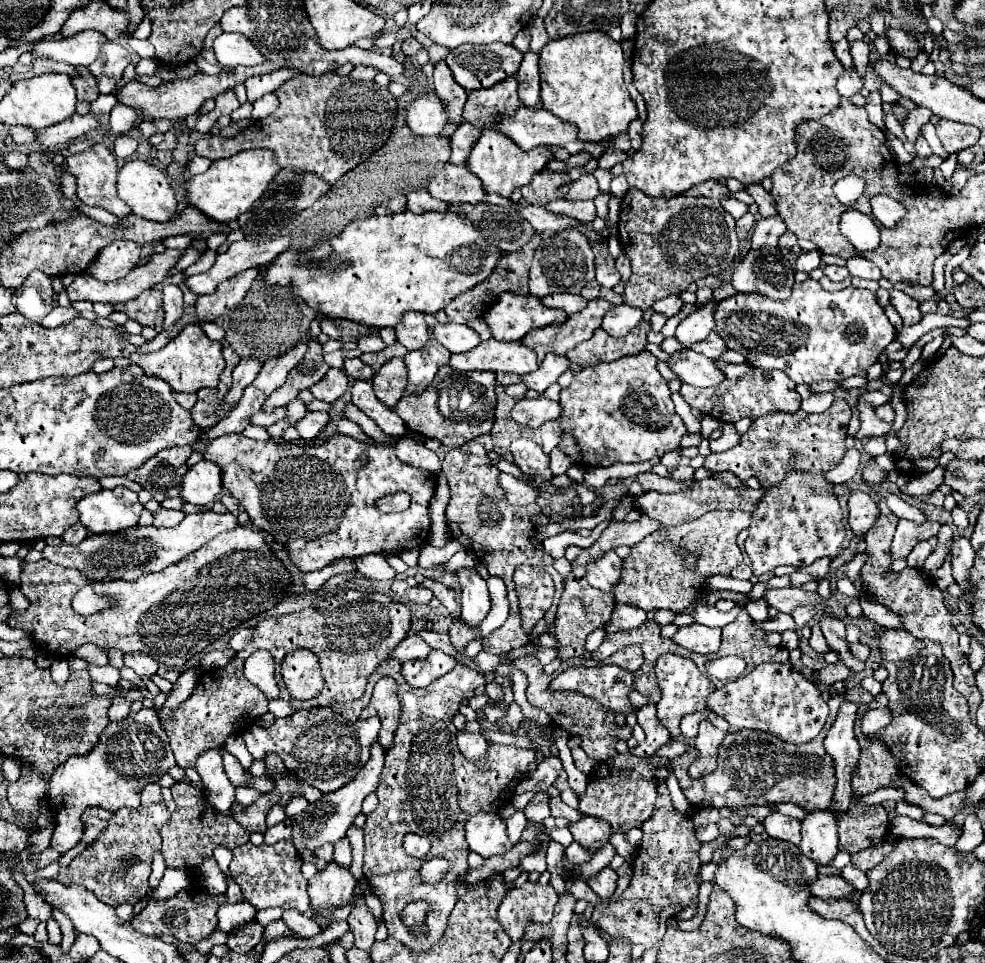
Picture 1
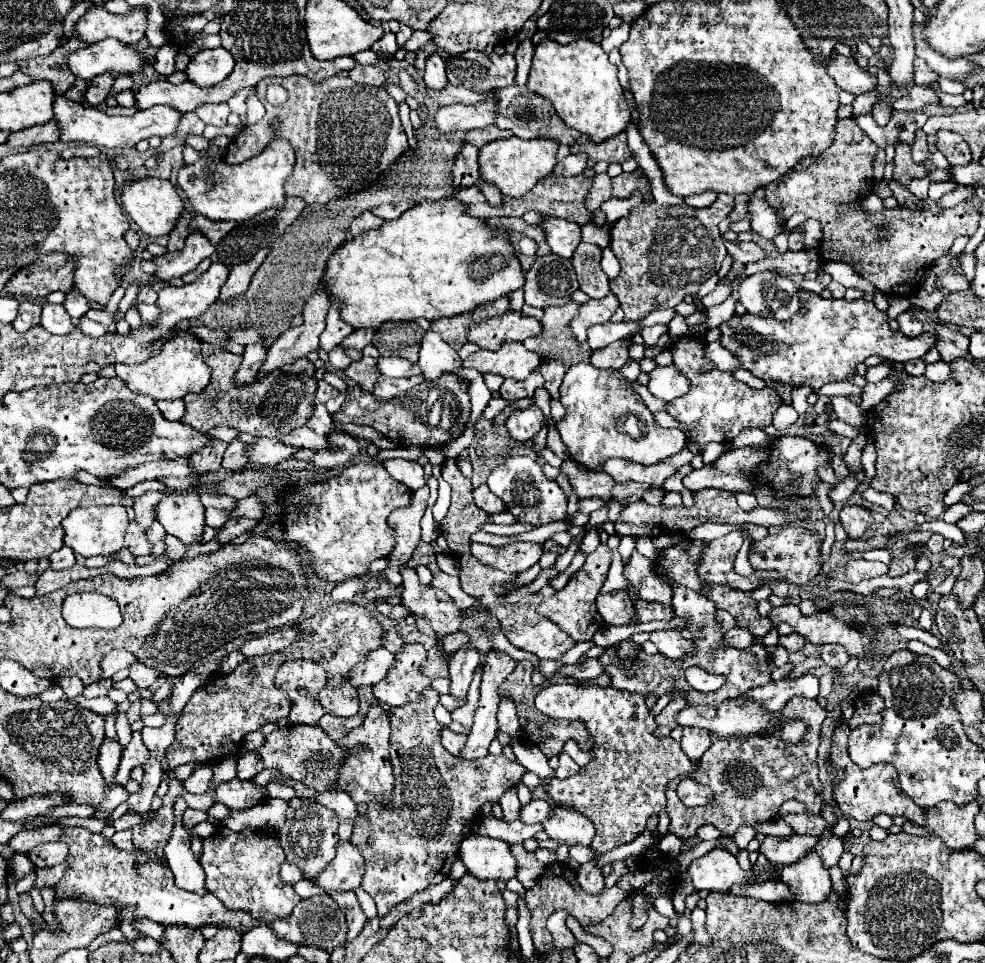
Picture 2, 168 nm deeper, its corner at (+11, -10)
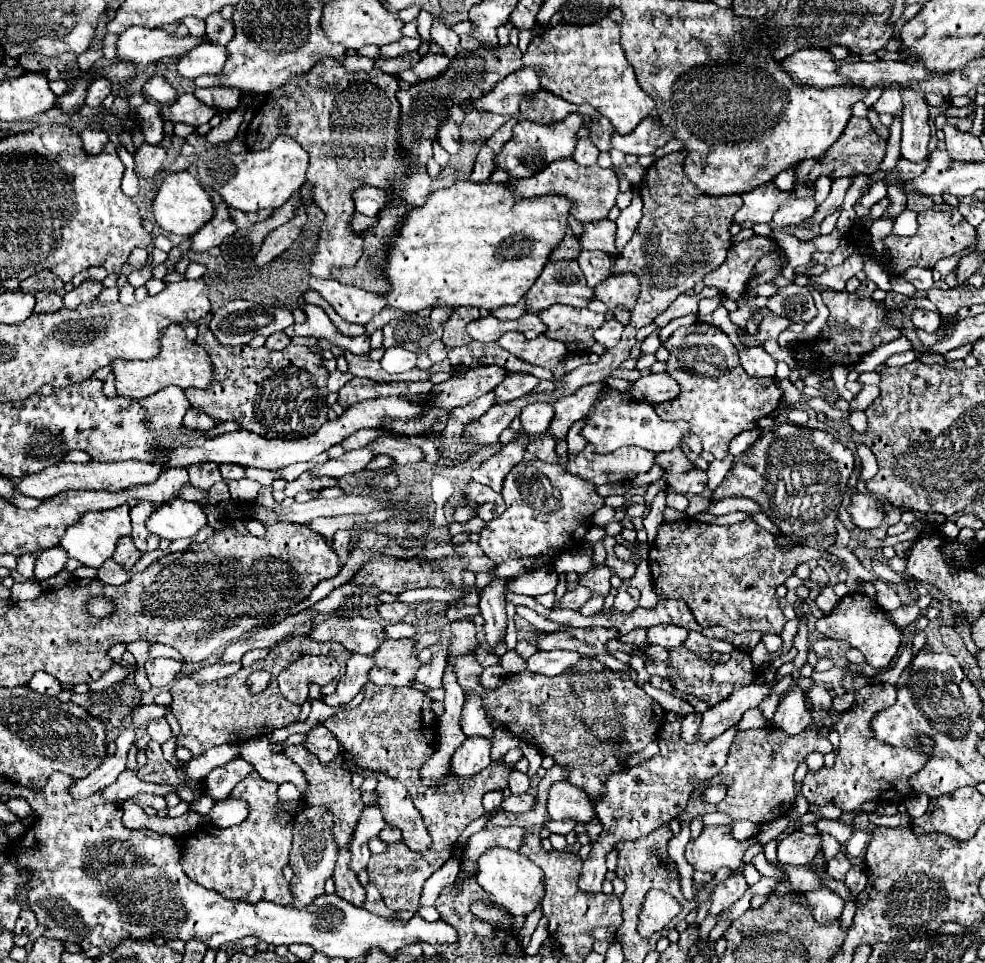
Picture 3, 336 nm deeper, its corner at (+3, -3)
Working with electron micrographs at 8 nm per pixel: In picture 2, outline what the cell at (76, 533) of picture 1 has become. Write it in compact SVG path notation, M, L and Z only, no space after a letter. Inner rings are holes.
M63 546L61 550L53 552L49 558L51 558L51 568L53 570L67 570L75 564L75 552L69 546Z

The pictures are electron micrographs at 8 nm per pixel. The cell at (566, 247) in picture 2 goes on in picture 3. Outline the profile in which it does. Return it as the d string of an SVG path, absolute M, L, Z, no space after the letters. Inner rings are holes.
M605 219L605 221L595 221L595 223L583 223L585 225L585 233L579 239L583 249L599 249L603 253L609 255L617 255L617 247L615 247L615 223Z

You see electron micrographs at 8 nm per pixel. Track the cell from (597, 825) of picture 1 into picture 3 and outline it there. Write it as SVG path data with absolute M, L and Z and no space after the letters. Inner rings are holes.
M559 781L549 789L547 811L553 821L573 819L577 823L591 823L595 817L595 809L587 793L569 781Z

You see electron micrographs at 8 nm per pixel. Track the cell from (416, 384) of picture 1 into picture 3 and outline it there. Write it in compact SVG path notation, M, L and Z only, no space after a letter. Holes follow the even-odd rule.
M391 347L391 349L385 349L385 355L379 363L387 373L403 373L413 369L415 361L417 361L415 353L401 347Z

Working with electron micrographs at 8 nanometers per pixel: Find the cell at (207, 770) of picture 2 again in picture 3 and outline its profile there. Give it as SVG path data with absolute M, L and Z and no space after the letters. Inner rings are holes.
M127 769L127 771L123 771L123 773L119 775L119 779L117 779L113 785L109 785L107 789L103 789L103 793L105 793L103 797L105 797L105 799L109 797L109 801L113 801L113 803L121 803L139 793L165 796L168 793L174 793L180 787L185 786L175 787L174 785L142 781L137 777L135 771L129 771L129 769Z

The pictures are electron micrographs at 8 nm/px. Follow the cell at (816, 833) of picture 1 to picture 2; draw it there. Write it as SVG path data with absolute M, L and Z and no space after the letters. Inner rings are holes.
M817 850L797 860L797 864L783 866L781 880L791 886L791 892L795 892L801 902L821 902L827 900L831 892L829 870L823 866Z

